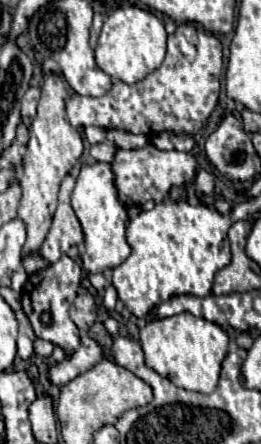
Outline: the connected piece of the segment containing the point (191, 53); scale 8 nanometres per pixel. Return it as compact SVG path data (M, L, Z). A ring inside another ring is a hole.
M184 23L178 25L176 31L172 35L168 35L168 53L164 63L150 73L148 77L144 77L138 83L122 83L122 81L114 81L112 89L102 95L102 97L82 97L82 95L72 95L66 101L66 115L72 127L88 127L88 125L96 125L102 129L120 129L126 133L134 133L134 135L160 135L160 133L176 133L176 135L196 135L202 125L208 121L210 113L214 111L214 107L218 105L218 93L220 93L220 73L222 73L222 43L220 39L216 39L212 33Z

